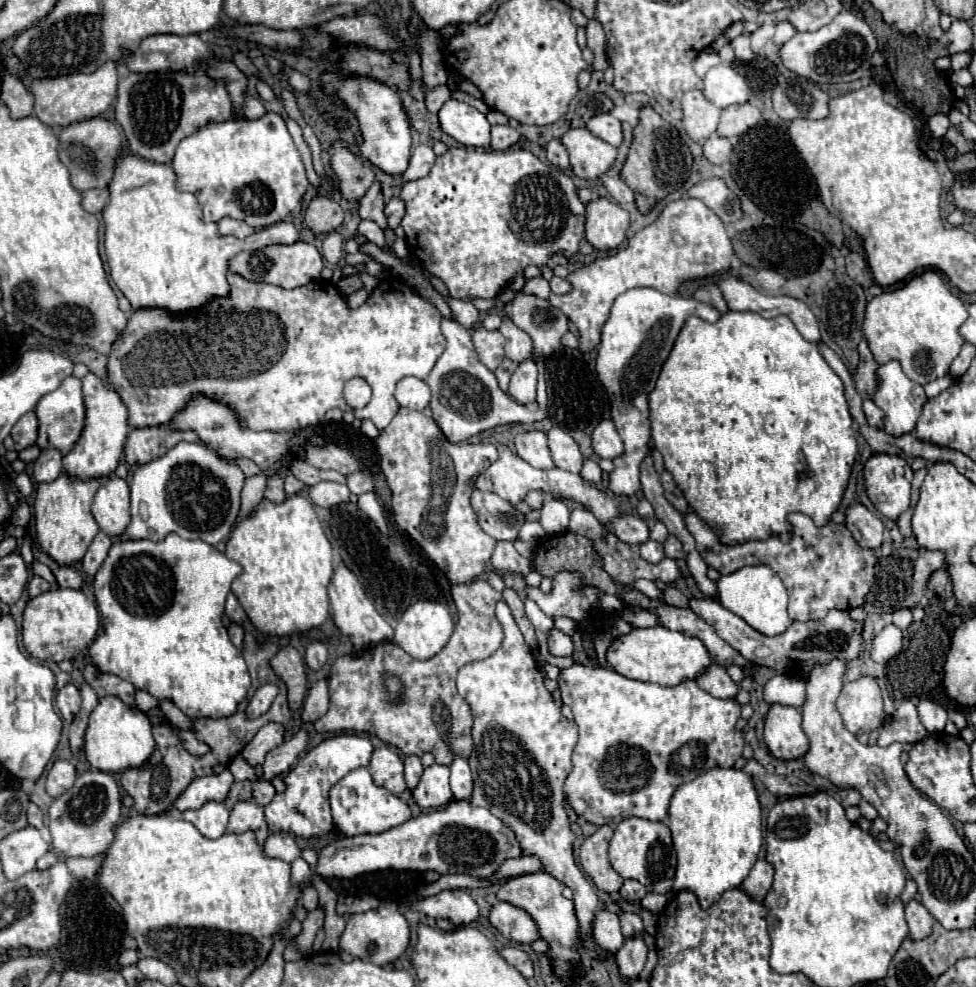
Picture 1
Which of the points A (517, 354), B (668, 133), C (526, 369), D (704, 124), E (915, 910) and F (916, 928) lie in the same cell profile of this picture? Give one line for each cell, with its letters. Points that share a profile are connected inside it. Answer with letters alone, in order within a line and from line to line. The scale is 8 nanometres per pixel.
A
B
C
D
E F

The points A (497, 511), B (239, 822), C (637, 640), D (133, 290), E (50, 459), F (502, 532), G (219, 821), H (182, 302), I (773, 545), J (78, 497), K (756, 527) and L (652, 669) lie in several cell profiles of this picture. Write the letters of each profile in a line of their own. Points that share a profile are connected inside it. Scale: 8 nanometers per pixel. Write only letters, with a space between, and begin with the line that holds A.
A F
B
C L
D H
E
G
I
J
K

